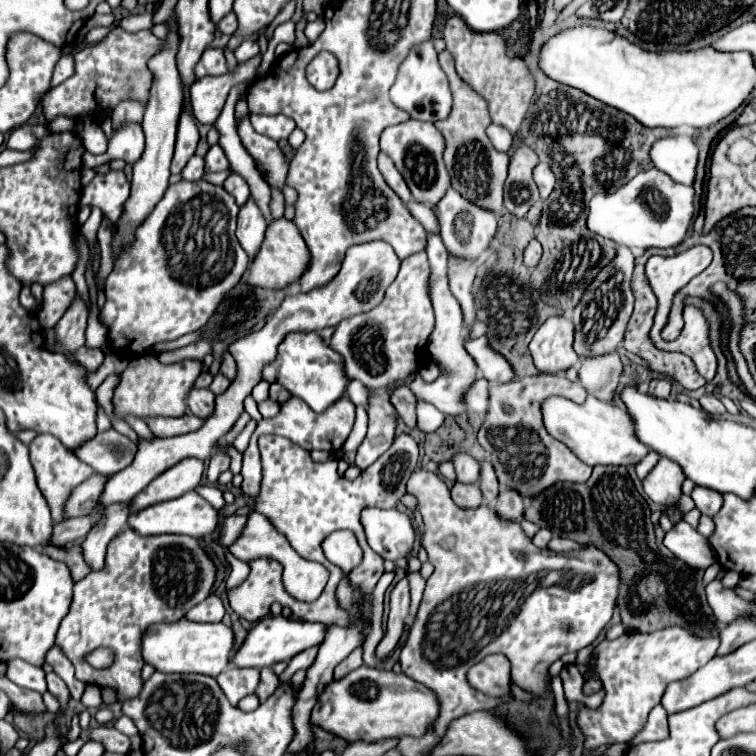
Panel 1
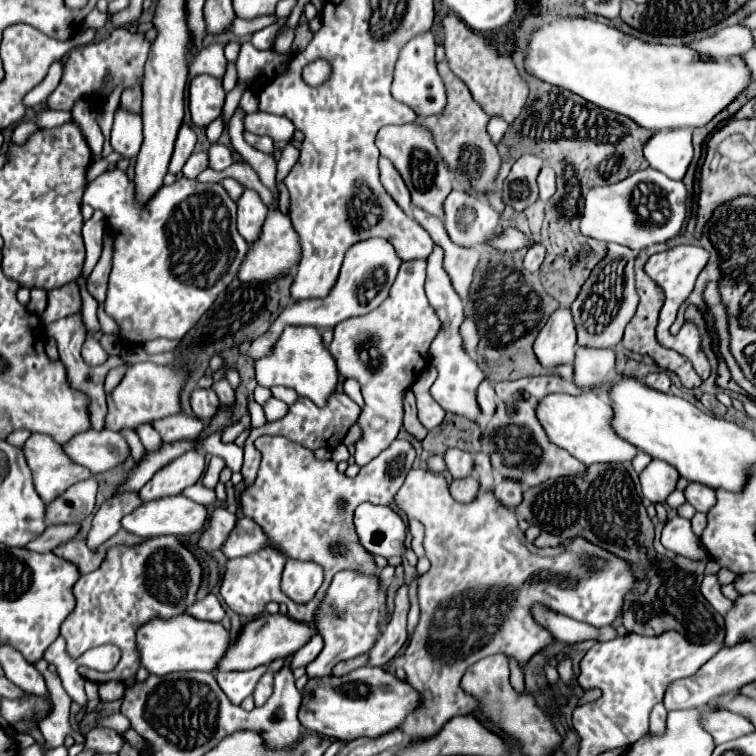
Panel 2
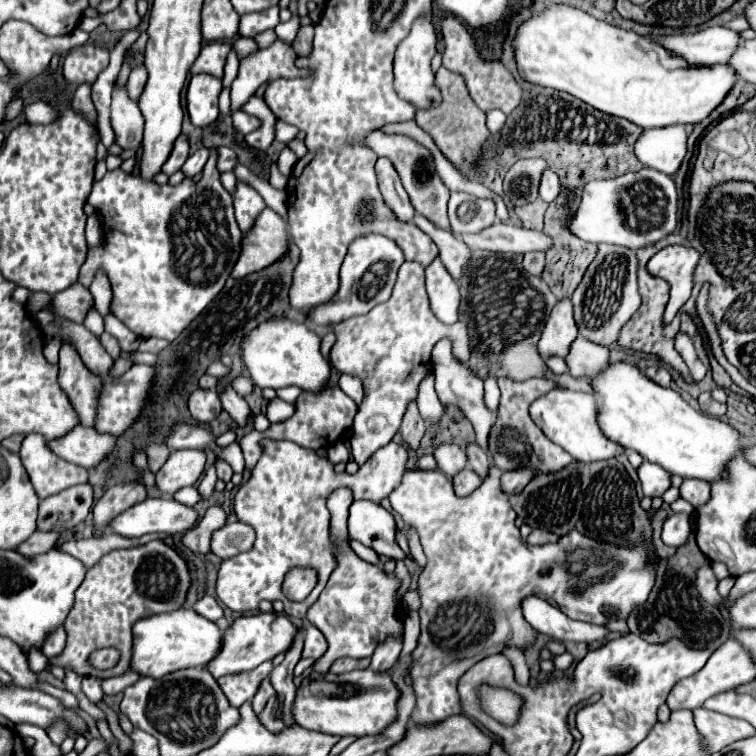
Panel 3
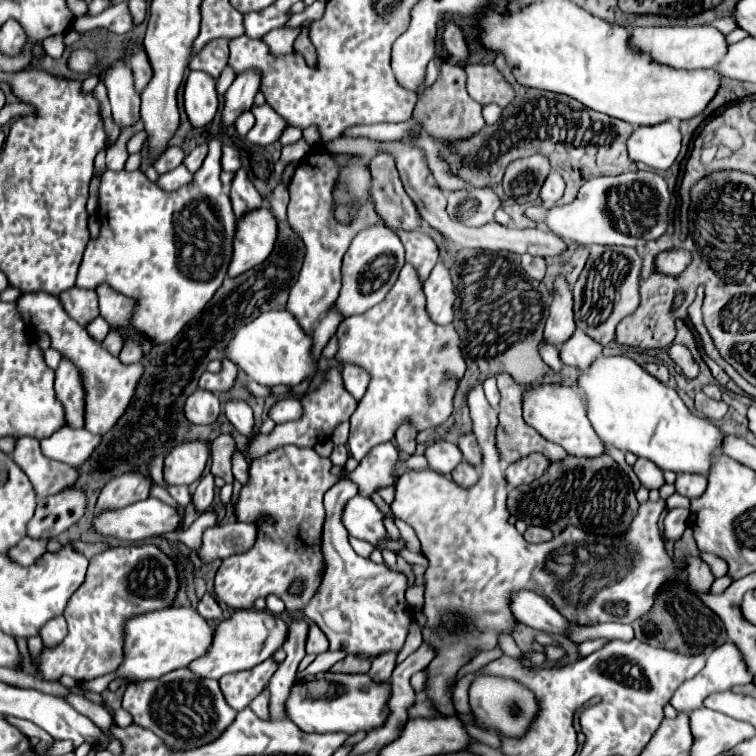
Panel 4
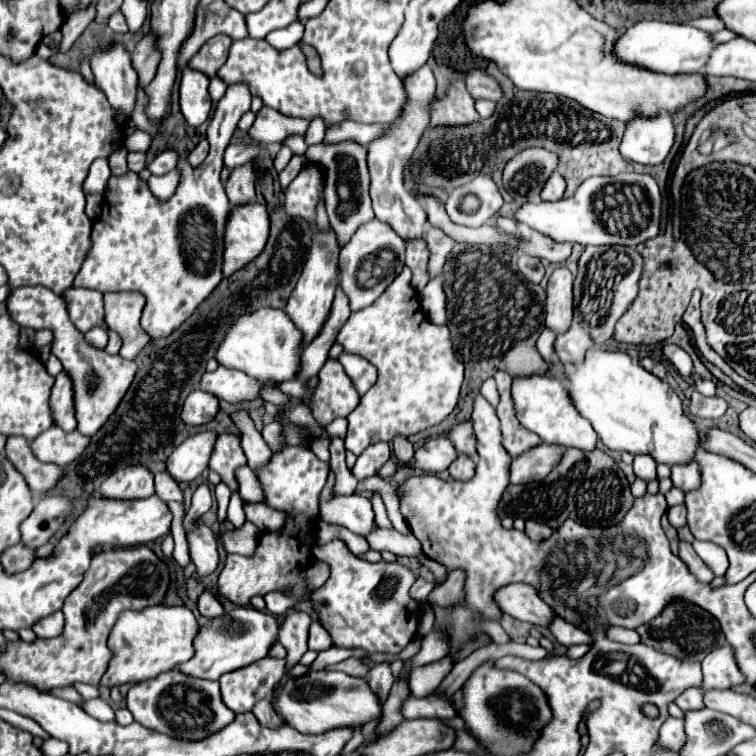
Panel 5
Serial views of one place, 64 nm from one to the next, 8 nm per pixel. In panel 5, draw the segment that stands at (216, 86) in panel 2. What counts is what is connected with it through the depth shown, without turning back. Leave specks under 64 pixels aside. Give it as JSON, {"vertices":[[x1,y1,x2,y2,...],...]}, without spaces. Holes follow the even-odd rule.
{"vertices":[[182,68,180,74,180,112,188,126,200,126,208,120,212,100,208,96,210,78,192,68]]}

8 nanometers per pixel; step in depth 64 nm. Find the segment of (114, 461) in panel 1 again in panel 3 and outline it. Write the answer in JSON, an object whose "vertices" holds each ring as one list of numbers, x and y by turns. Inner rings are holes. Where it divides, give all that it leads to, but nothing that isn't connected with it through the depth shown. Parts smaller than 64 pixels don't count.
{"vertices":[[76,426,64,436,50,440,48,448,70,464,92,468,92,464,98,464,104,456,108,456,108,452,112,452,112,444,116,444,112,434,100,434,94,428]]}

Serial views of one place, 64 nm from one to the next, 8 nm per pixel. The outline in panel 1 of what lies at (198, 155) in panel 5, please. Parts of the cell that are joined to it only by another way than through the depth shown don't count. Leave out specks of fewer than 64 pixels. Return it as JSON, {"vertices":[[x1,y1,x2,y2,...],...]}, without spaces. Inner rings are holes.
{"vertices":[[194,154,194,156,188,160,188,164,184,166,182,178,184,178,184,180,190,180,190,182,196,182,196,180,202,178,202,174,204,174,204,158,198,156,198,154]]}

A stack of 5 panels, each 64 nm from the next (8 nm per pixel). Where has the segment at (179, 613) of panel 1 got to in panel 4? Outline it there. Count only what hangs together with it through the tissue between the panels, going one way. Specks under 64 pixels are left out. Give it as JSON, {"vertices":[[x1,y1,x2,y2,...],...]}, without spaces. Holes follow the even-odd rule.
{"vertices":[[136,544,136,546,118,546,108,548,96,554,90,560,86,580,82,586,72,594,68,606,64,610,64,618,68,622,66,638,54,648,42,648,42,654,32,662,34,668,40,672,42,680,58,682,62,676,72,676,78,682,90,682,98,676,104,676,120,666,122,660,122,628,124,622,136,614,160,610,172,606,172,600,178,592,178,572,174,562,158,550,154,544]]}

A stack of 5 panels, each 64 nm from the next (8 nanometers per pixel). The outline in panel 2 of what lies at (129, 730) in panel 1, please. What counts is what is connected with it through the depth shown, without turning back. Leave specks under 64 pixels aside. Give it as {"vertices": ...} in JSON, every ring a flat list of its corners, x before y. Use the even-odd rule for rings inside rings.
{"vertices":[[112,714,112,716,98,716,98,724,100,726,106,726,106,728,112,728,112,730,118,730,120,734,126,732,130,728,130,722,124,714]]}

